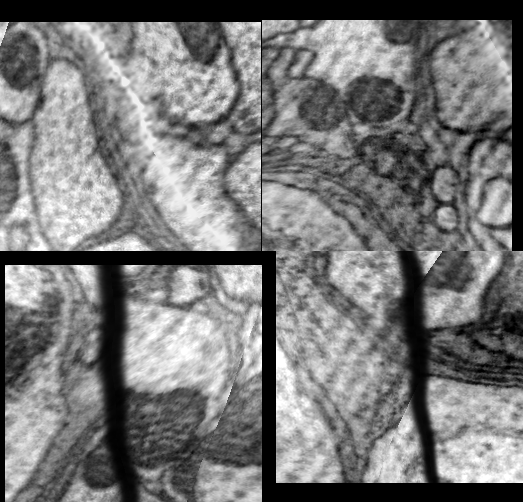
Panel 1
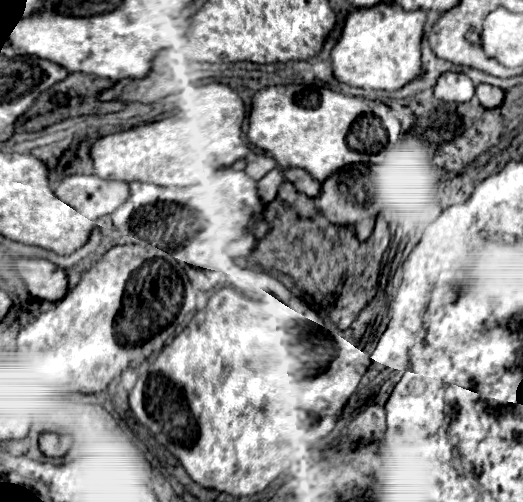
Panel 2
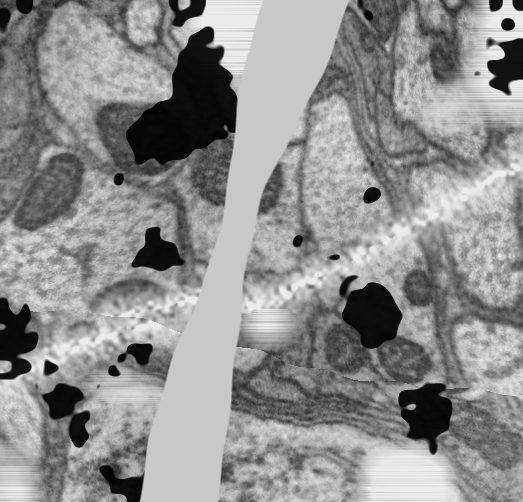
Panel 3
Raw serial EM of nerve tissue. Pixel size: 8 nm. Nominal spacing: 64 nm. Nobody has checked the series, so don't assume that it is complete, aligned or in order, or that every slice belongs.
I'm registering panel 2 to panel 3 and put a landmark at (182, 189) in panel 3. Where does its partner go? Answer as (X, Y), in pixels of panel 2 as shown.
(211, 280)

